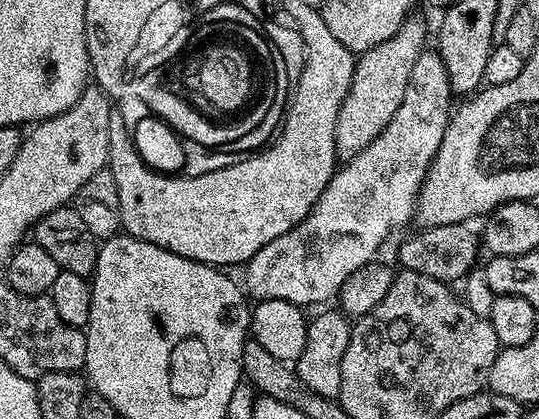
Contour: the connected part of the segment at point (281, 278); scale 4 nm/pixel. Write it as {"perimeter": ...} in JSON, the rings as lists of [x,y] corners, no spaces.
{"perimeter":[[[437,52],[423,53],[417,64],[413,64],[413,72],[409,75],[409,88],[405,88],[405,100],[401,100],[401,108],[397,108],[393,120],[389,120],[381,136],[377,136],[373,144],[361,148],[357,156],[353,156],[336,169],[325,192],[301,224],[285,232],[285,236],[269,240],[265,248],[258,250],[245,263],[246,293],[255,300],[289,300],[295,306],[304,308],[330,303],[327,301],[330,298],[332,301],[338,295],[345,280],[349,280],[349,276],[353,276],[357,268],[361,268],[378,255],[375,253],[382,248],[383,241],[398,226],[414,219],[419,189],[431,161],[437,156],[437,148],[441,148],[441,140],[453,113],[451,98],[453,99],[453,91],[449,84],[449,72],[445,70],[441,56]]]}

